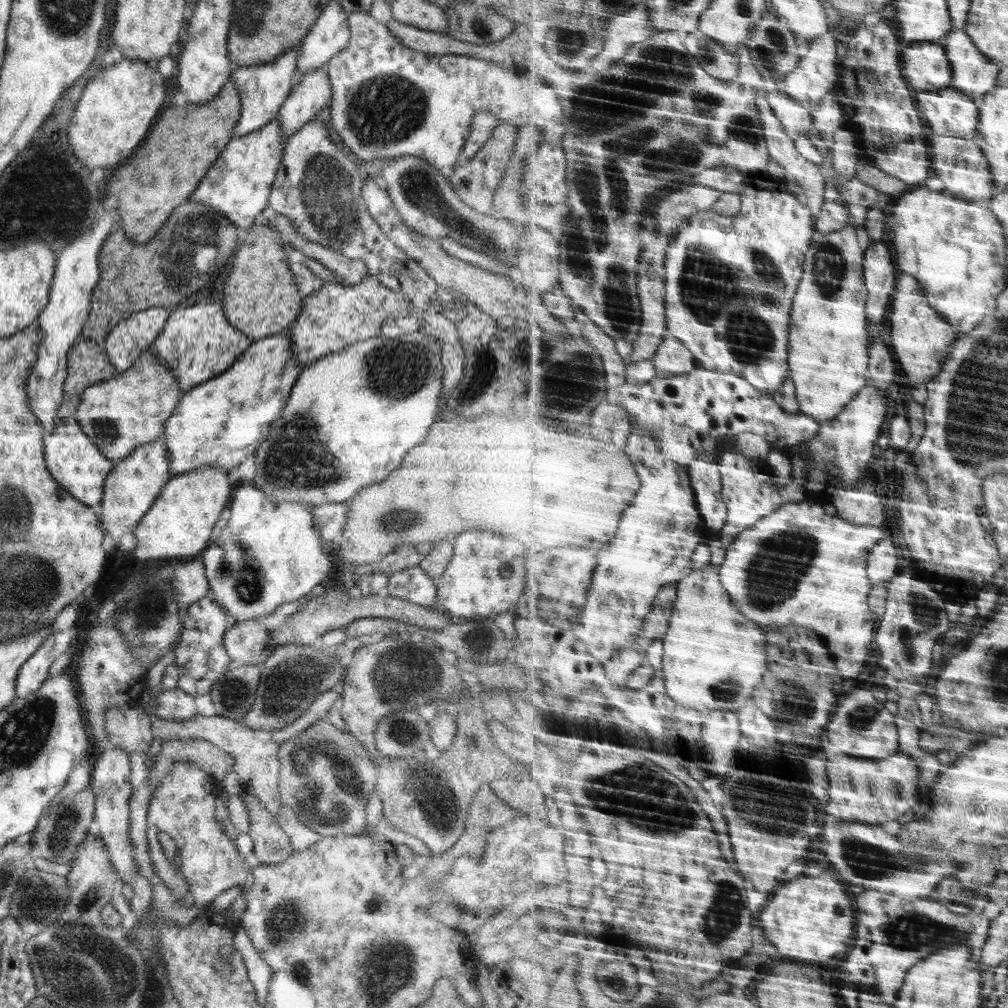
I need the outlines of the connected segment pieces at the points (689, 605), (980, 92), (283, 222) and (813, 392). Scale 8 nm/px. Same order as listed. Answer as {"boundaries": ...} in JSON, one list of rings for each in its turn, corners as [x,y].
{"boundaries":[[[[711,563],[695,570],[678,583],[678,600],[673,612],[670,630],[665,636],[665,679],[669,695],[676,703],[702,712],[739,711],[755,703],[754,691],[762,684],[769,668],[766,627],[746,618],[740,608],[734,607],[730,594],[722,586],[720,573]]],[[[955,29],[949,36],[943,40],[943,44],[948,50],[950,60],[953,62],[955,80],[951,88],[958,89],[972,96],[978,104],[986,98],[988,93],[992,93],[996,84],[998,84],[998,76],[1000,76],[1001,66],[996,62],[992,62],[986,54],[984,54],[977,43],[969,35],[966,29]]],[[[266,207],[262,211],[262,218],[266,225],[274,227],[276,231],[282,237],[282,241],[286,243],[286,257],[288,257],[288,267],[293,272],[294,280],[298,284],[298,291],[304,296],[314,294],[318,292],[325,283],[332,283],[345,286],[353,286],[359,284],[359,282],[366,278],[368,271],[366,269],[366,263],[358,260],[350,260],[332,249],[328,249],[321,246],[318,243],[312,243],[308,239],[304,239],[298,231],[296,226],[290,221],[290,219],[283,214],[278,214],[275,210],[270,207]]],[[[852,226],[844,228],[842,232],[825,234],[819,244],[814,244],[807,254],[805,276],[793,308],[790,378],[797,386],[801,412],[817,418],[820,422],[836,420],[870,383],[868,372],[874,334],[866,314],[870,298],[865,279],[866,258],[867,251],[864,251],[858,240],[858,230],[854,230]]]]}

